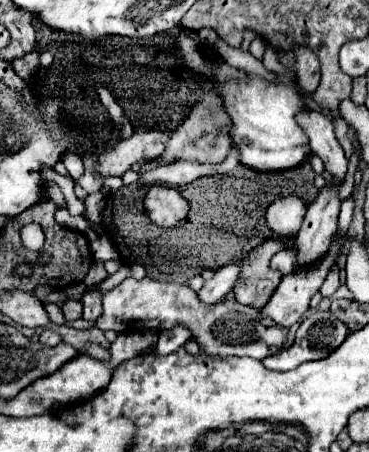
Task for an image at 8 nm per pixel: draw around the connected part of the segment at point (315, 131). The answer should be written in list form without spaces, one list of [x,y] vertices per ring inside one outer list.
[[[305,110],[303,114],[297,114],[299,124],[303,124],[305,134],[309,136],[311,142],[311,150],[323,160],[325,170],[339,182],[345,180],[347,174],[347,158],[343,148],[339,146],[335,132],[333,132],[333,124],[327,116],[323,116],[321,112],[315,110]]]

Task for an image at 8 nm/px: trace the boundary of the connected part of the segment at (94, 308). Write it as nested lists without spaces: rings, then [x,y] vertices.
[[[91,286],[87,292],[85,292],[85,296],[83,296],[83,300],[81,300],[81,304],[83,304],[83,320],[97,320],[99,316],[101,316],[101,312],[103,312],[103,306],[101,306],[101,298],[103,298],[103,294],[99,292],[99,286]]]

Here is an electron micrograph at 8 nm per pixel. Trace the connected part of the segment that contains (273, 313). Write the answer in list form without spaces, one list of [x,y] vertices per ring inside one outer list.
[[[333,238],[333,246],[323,264],[317,262],[307,270],[293,270],[283,276],[279,288],[275,290],[267,306],[263,306],[261,314],[271,316],[271,320],[283,328],[291,328],[293,324],[297,324],[301,316],[309,310],[309,300],[319,290],[331,264],[337,258],[343,258],[343,254],[339,254],[337,238]]]

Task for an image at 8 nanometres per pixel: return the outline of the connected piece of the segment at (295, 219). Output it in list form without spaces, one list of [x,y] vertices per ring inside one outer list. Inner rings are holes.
[[[293,196],[275,200],[273,206],[267,208],[267,226],[273,230],[273,240],[281,240],[287,242],[289,236],[295,236],[301,222],[303,222],[303,214],[307,206]]]

